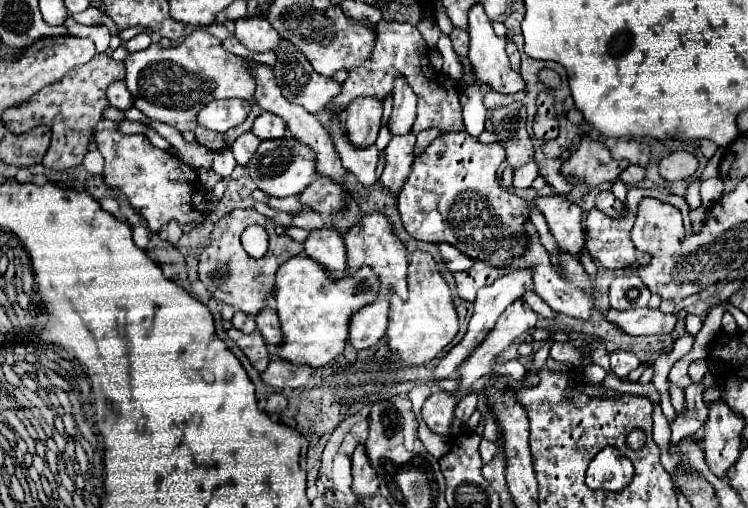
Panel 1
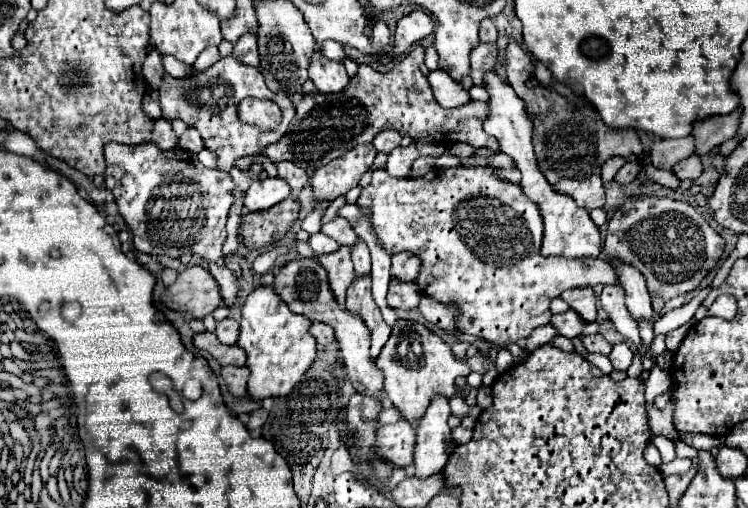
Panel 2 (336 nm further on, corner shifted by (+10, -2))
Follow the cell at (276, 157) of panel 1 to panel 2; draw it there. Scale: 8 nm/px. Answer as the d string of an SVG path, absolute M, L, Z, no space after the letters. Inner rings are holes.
M269 176L265 180L253 180L249 190L245 192L245 208L251 212L265 210L289 196L291 196L291 188L279 176L275 176L275 178Z

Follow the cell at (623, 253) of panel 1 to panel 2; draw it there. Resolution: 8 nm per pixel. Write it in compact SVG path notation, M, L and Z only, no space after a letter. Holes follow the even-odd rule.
M627 196L623 206L617 208L609 220L603 250L607 258L617 258L619 262L637 268L645 276L651 296L669 300L699 288L701 280L719 262L723 248L725 240L691 204L659 196Z

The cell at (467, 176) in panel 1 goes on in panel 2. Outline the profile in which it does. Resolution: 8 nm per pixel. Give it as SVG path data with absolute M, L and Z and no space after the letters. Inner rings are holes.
M433 166L421 178L393 178L385 170L377 170L373 174L371 184L367 188L363 188L357 204L371 210L371 222L373 222L379 238L381 238L383 248L389 254L407 250L407 252L413 252L415 256L421 258L423 266L421 266L421 274L417 276L417 286L421 288L421 292L425 292L425 294L429 294L429 296L433 296L433 298L437 298L441 302L457 302L459 308L461 308L461 318L457 318L457 328L463 330L463 332L467 332L467 334L473 334L477 338L483 338L487 344L513 344L513 342L519 342L519 340L527 338L535 328L545 326L551 320L549 318L551 316L549 302L553 298L557 298L567 288L595 286L595 284L617 284L619 282L613 266L609 266L609 262L605 262L603 258L579 258L579 260L543 258L539 254L541 238L543 238L543 218L539 214L537 204L529 202L529 198L525 198L523 190L517 184L511 184L507 180L501 180L497 176L497 168L493 168L493 166L455 166L455 168L447 168L447 170Z

